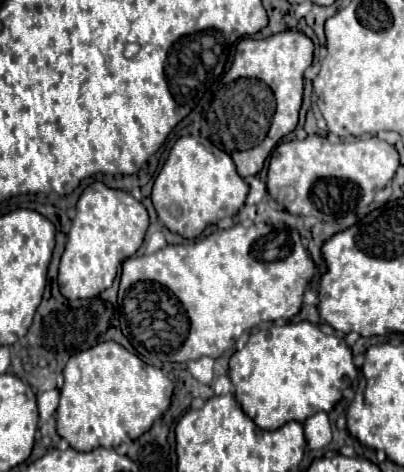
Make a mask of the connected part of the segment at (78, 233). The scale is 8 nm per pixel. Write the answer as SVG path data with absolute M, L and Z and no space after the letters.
M103 182L89 184L77 202L77 214L71 222L67 246L61 256L57 276L61 294L69 300L77 300L93 298L109 288L117 276L119 264L139 250L147 226L149 214L145 206L129 192L113 190Z

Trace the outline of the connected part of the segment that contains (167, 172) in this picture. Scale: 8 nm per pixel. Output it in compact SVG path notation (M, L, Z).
M190 135L181 136L173 144L159 176L155 178L151 200L159 220L171 232L181 234L183 238L195 238L207 224L237 214L247 192L249 186L237 174L231 156L215 148L208 139Z

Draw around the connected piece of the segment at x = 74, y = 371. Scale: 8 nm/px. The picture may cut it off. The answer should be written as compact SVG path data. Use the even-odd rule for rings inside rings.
M101 342L89 350L71 356L63 370L63 376L65 382L57 408L57 432L71 444L71 448L79 452L89 452L97 446L117 448L119 444L129 441L129 438L139 438L153 426L157 418L161 418L161 414L171 404L173 382L169 376L162 369L145 364L138 355L125 350L117 342Z

